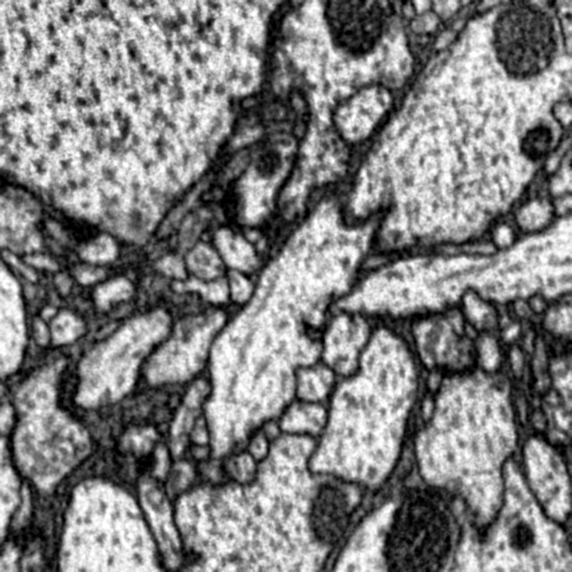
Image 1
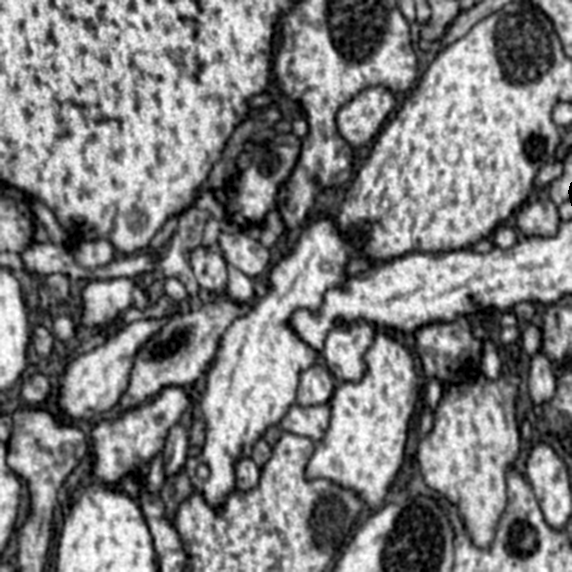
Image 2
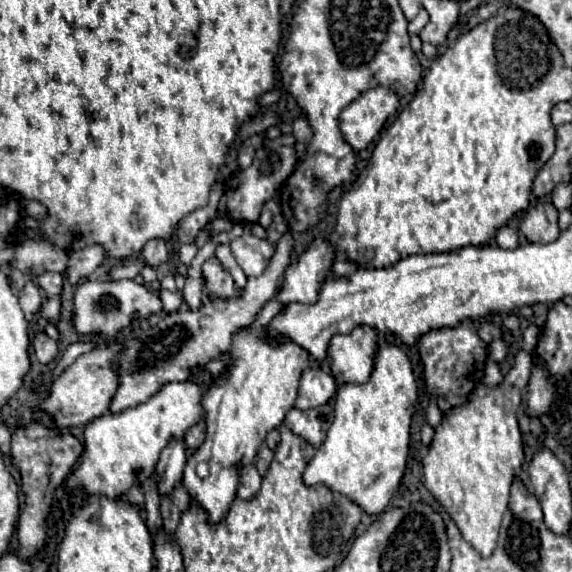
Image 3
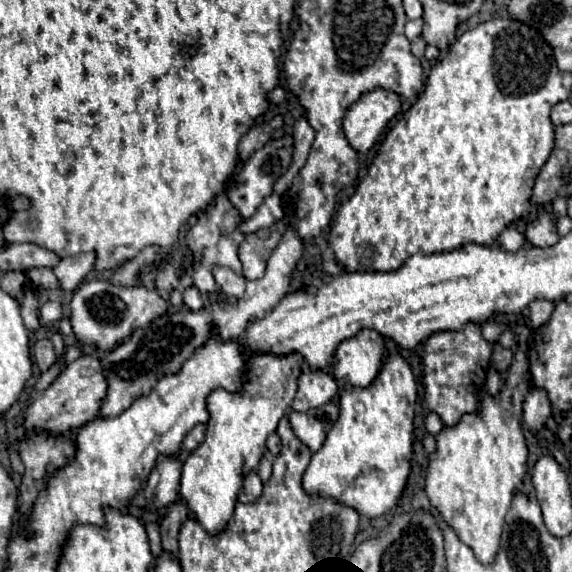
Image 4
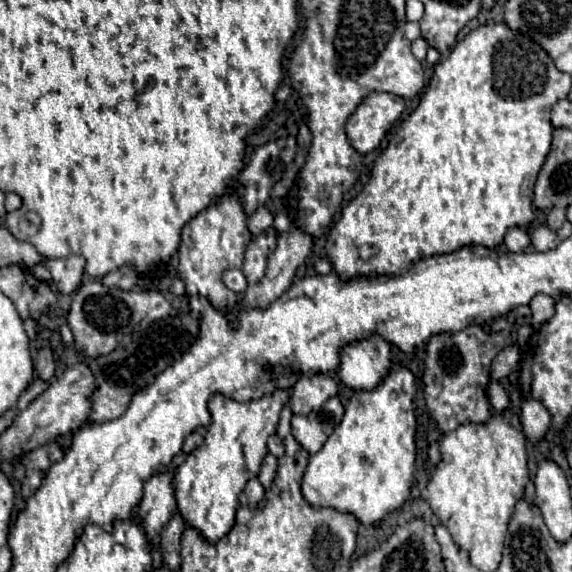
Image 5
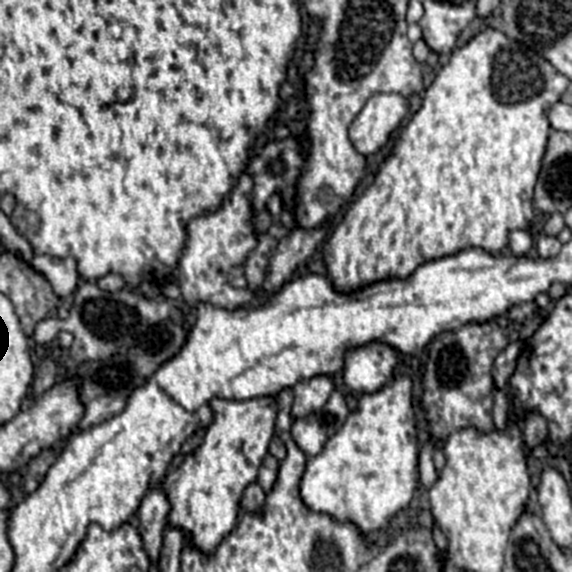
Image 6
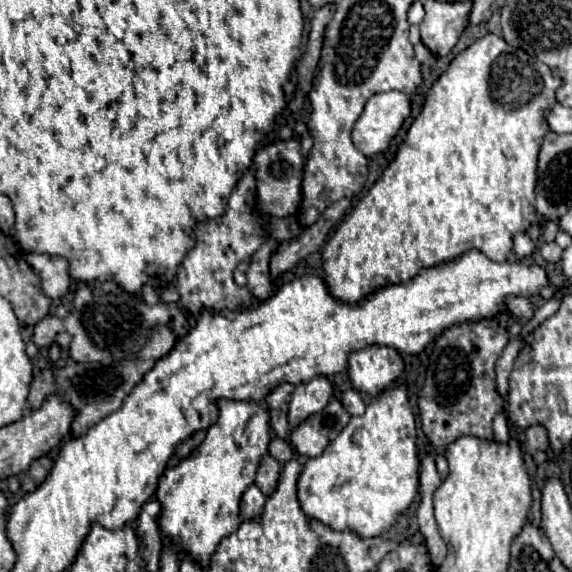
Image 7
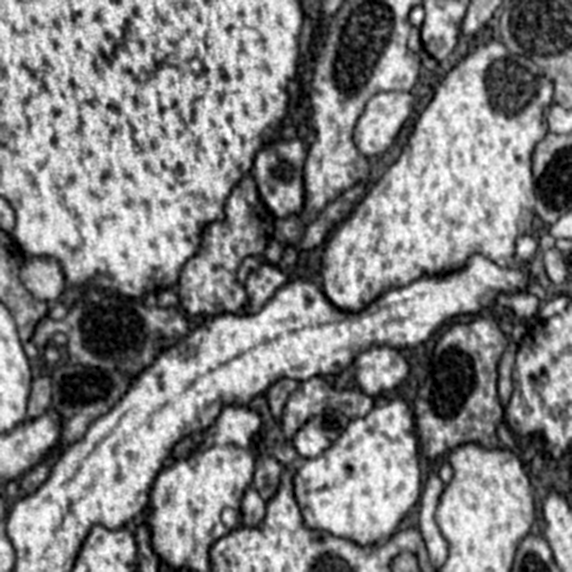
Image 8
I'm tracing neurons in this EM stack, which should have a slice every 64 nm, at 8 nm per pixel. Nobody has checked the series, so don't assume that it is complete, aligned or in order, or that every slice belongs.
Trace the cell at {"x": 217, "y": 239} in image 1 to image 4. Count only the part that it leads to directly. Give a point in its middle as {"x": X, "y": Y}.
{"x": 255, "y": 252}

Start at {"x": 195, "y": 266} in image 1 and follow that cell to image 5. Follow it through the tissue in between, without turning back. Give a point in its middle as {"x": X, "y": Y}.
{"x": 234, "y": 279}

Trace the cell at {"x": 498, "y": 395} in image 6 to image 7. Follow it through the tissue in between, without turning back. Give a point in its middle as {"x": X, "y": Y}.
{"x": 501, "y": 428}

